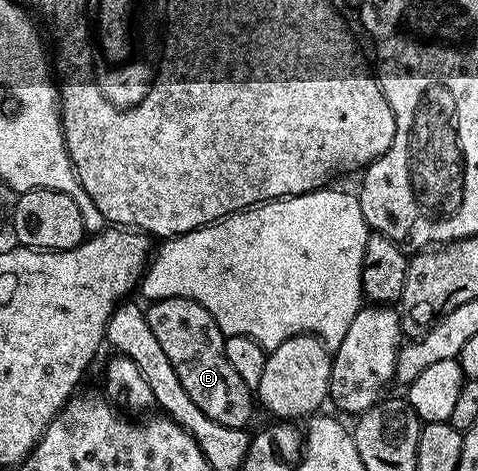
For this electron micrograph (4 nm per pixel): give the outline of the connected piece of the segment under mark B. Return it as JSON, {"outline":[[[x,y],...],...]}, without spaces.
{"outline":[[[165,298],[159,302],[150,302],[145,307],[148,328],[156,335],[160,348],[168,355],[168,364],[176,376],[180,376],[180,384],[184,384],[184,392],[192,396],[196,408],[208,416],[208,420],[216,420],[216,424],[224,424],[224,428],[249,427],[250,417],[256,410],[256,398],[252,388],[240,380],[236,368],[228,361],[224,352],[227,335],[212,320],[208,308],[196,304],[196,300],[187,298]]]}

